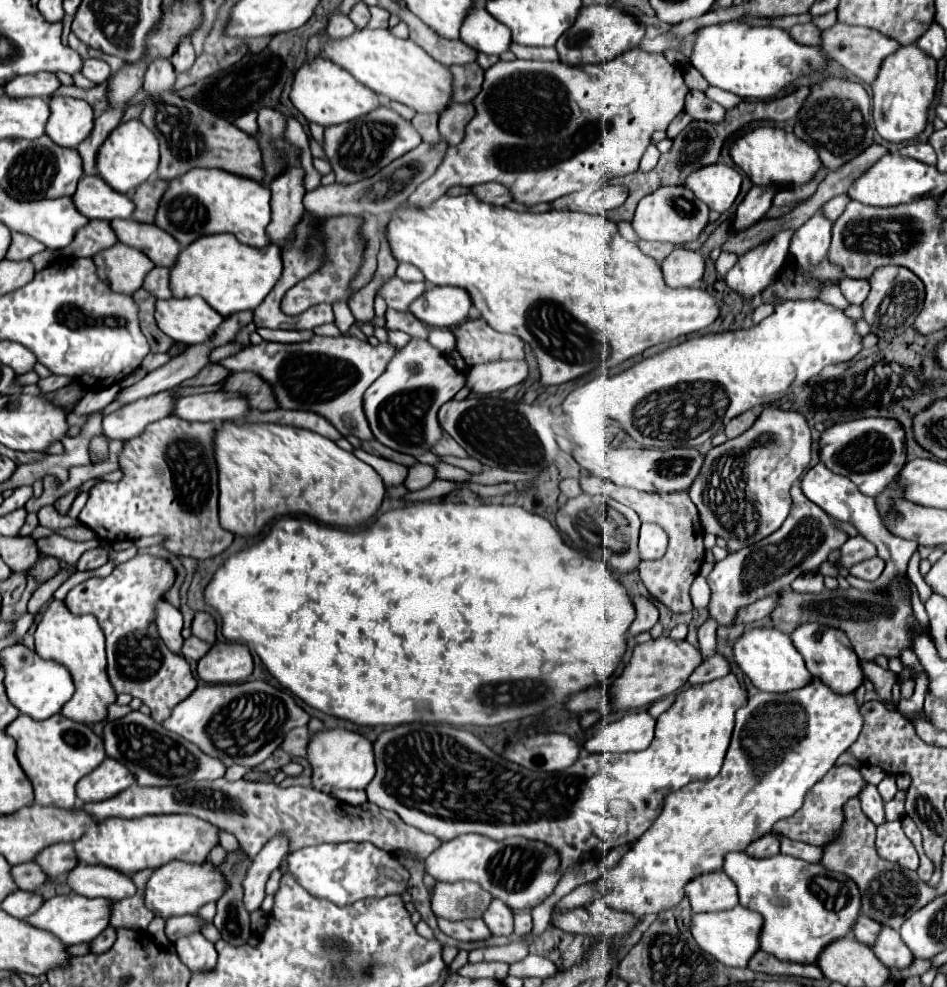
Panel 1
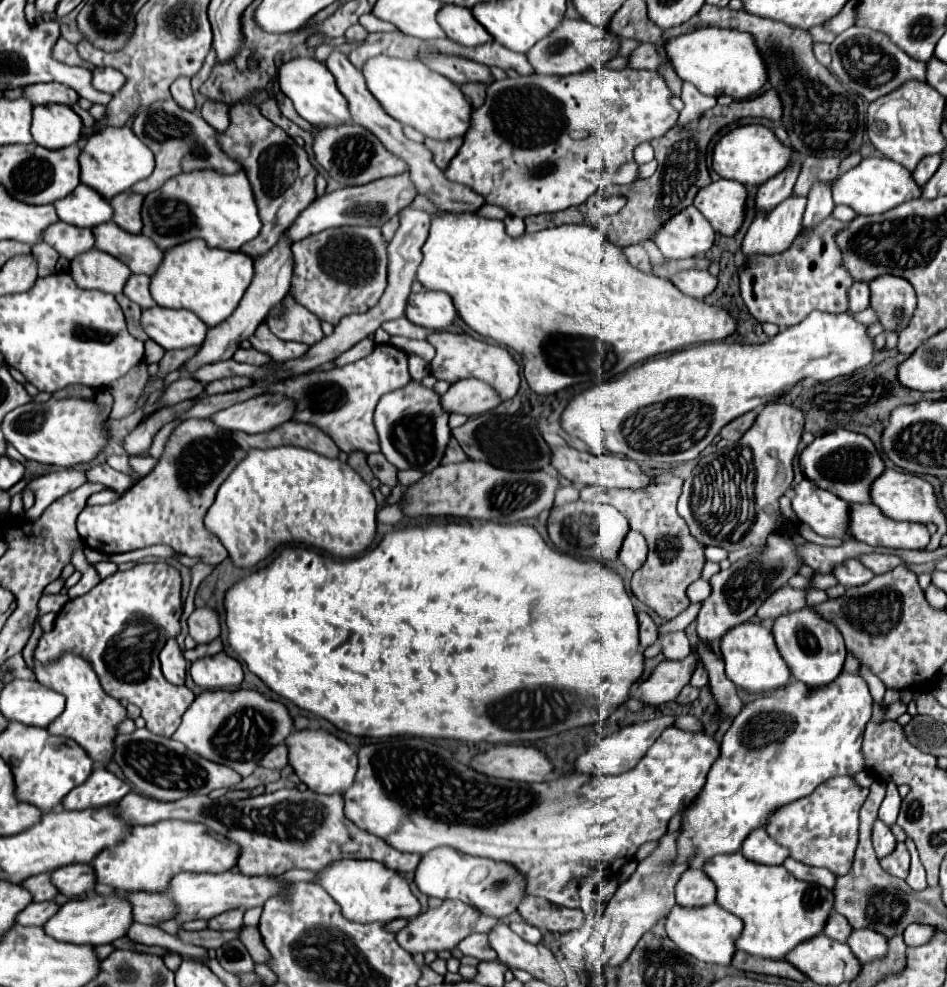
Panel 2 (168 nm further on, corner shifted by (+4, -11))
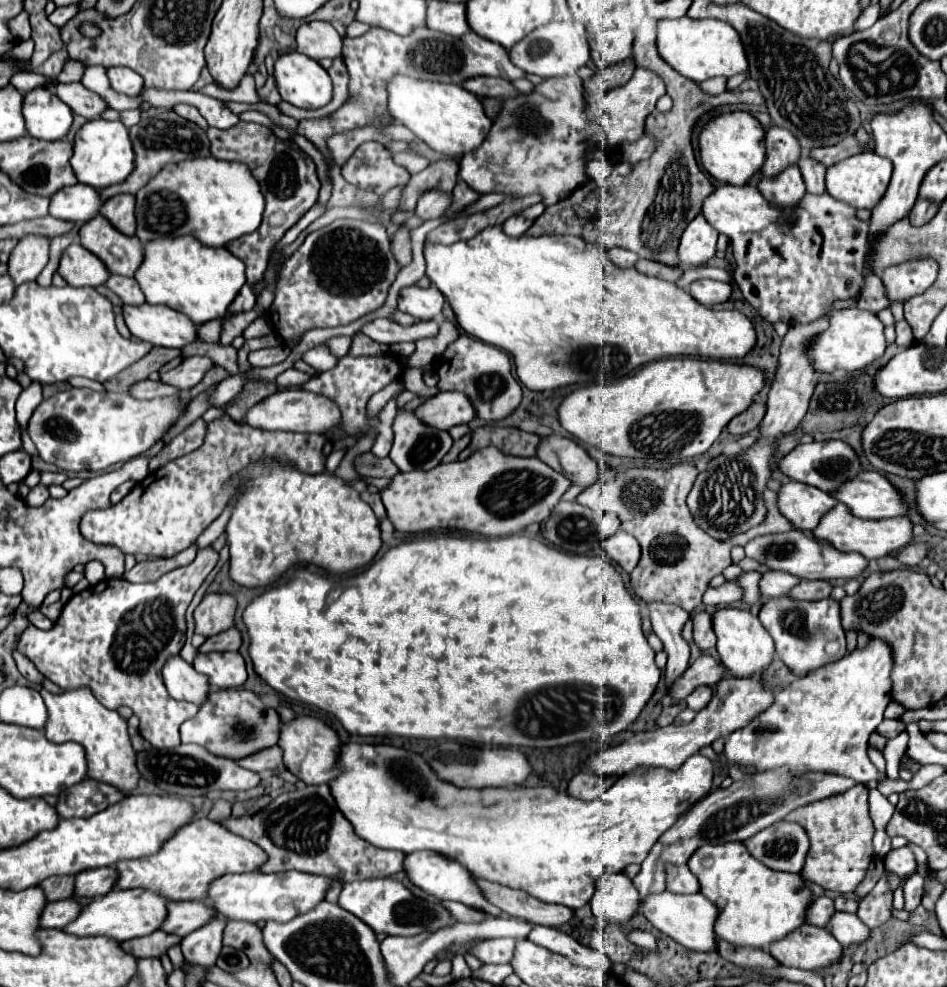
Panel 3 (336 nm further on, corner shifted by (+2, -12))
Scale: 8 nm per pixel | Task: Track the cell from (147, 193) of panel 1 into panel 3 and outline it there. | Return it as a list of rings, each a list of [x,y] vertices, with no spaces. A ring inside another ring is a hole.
[[[114,195],[104,201],[104,217],[124,235],[134,235],[136,217],[134,217],[134,195]]]

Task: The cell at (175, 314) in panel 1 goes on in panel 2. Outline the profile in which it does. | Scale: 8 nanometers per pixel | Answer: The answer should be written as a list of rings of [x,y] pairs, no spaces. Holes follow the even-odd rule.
[[[154,306],[142,310],[140,324],[144,332],[164,350],[178,350],[202,344],[208,326],[190,310],[170,310]]]

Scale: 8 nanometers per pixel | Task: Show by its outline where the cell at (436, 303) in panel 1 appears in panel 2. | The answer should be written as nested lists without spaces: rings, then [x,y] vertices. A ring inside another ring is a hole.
[[[418,292],[412,294],[406,304],[406,318],[428,330],[444,330],[456,318],[452,298],[442,292]]]

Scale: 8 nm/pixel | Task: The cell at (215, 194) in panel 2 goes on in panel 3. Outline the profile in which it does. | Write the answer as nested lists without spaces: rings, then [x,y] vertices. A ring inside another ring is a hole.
[[[214,157],[166,165],[140,193],[136,193],[136,237],[148,243],[160,237],[192,235],[206,247],[224,247],[260,227],[264,197],[246,165]]]

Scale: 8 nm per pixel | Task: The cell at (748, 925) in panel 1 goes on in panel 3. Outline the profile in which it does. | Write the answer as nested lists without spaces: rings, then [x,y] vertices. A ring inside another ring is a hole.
[[[660,893],[660,897],[650,897],[642,909],[644,917],[664,935],[680,943],[690,951],[716,951],[716,935],[714,925],[718,921],[718,909],[712,905],[704,895],[674,895],[674,893]]]

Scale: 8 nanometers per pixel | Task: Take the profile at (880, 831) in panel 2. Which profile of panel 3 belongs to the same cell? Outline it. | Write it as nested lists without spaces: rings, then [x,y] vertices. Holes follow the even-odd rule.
[[[908,847],[888,851],[886,857],[884,857],[884,865],[886,865],[886,869],[894,871],[900,877],[912,875],[916,871],[916,861],[914,861],[914,855]]]

